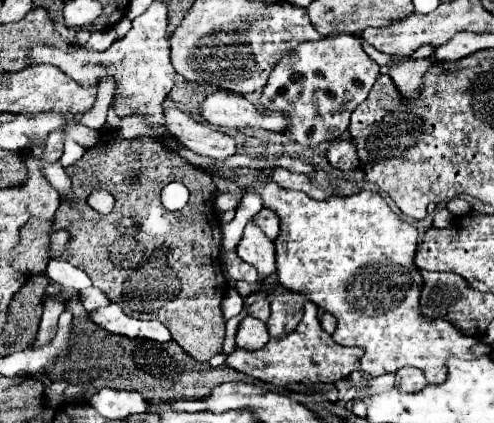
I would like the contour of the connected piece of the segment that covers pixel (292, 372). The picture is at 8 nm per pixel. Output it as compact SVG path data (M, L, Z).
M306 299L302 323L298 325L296 331L292 331L288 337L276 339L276 345L274 345L274 339L270 339L260 351L244 351L236 347L234 353L226 357L226 365L246 375L252 375L260 381L280 385L280 387L288 383L312 385L312 383L338 383L350 377L354 371L360 371L362 355L364 351L360 347L336 345L332 335L328 335L318 323L317 306Z

